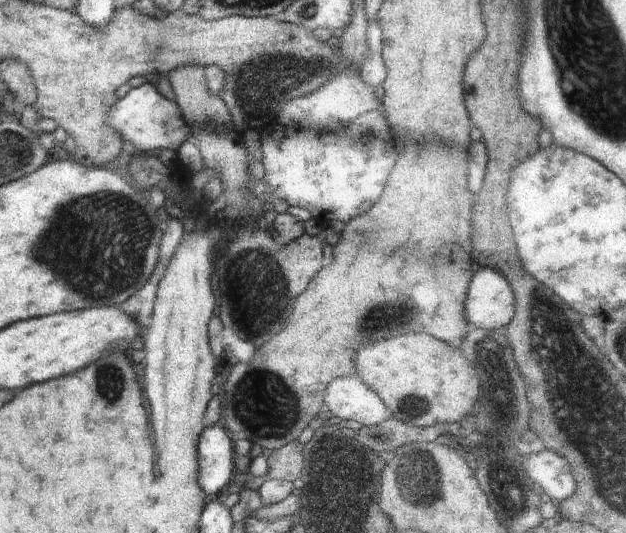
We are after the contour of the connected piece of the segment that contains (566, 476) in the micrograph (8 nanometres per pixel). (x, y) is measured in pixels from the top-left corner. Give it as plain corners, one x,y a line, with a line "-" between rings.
544,449
542,453
528,455
522,469
530,475
536,485
542,485
542,491
548,497
556,501
568,499
576,491
576,483
568,463
548,449

